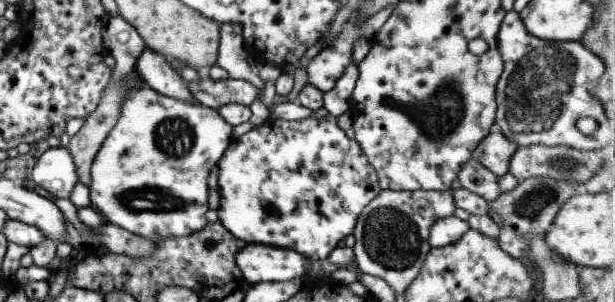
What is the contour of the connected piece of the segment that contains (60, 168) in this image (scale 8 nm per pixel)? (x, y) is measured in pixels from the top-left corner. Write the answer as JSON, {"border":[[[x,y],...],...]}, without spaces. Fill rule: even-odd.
{"border":[[[57,144],[48,147],[43,153],[40,153],[40,156],[36,159],[27,180],[19,180],[17,184],[30,191],[33,191],[33,186],[36,184],[40,186],[40,188],[50,192],[55,198],[67,199],[74,185],[77,184],[75,167],[67,147],[61,147]]]}

